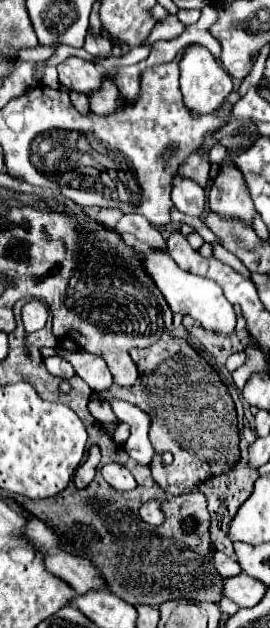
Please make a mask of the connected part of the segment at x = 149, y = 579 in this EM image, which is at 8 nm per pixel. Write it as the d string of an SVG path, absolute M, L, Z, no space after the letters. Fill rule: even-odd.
M94 419L94 433L88 433L86 450L83 458L87 458L92 445L98 445L101 460L99 470L107 464L107 457L114 457L114 463L126 465L128 471L138 481L138 489L132 491L114 491L97 469L94 481L86 489L76 489L74 483L62 491L62 495L42 501L24 501L26 509L44 521L66 547L70 547L72 555L86 557L94 561L106 583L108 589L122 597L126 603L132 605L162 605L164 601L172 599L188 599L188 601L206 601L206 603L220 603L224 591L224 579L212 565L214 547L210 541L210 513L206 505L206 497L200 491L188 495L170 495L160 489L160 485L152 479L148 467L138 465L128 453L114 443L114 439L96 425ZM100 495L100 503L88 505L88 497ZM146 499L160 499L166 513L166 523L158 529L144 523L138 515L138 509ZM194 515L198 519L198 527L192 533L182 529L182 519Z

